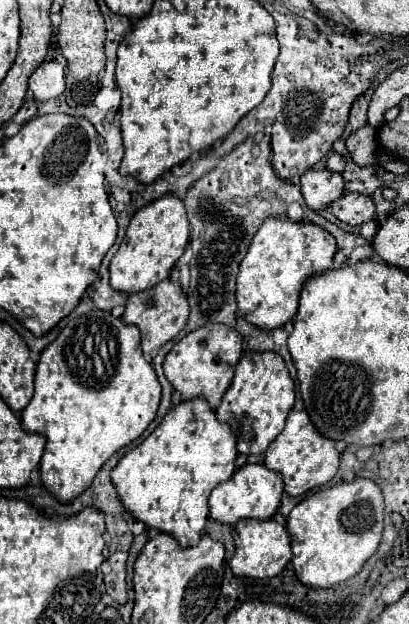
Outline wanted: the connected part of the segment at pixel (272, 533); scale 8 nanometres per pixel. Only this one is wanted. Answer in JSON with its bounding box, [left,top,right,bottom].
[229,518,293,578]

